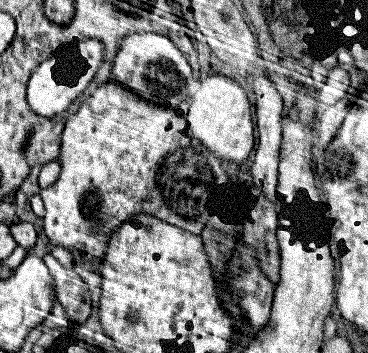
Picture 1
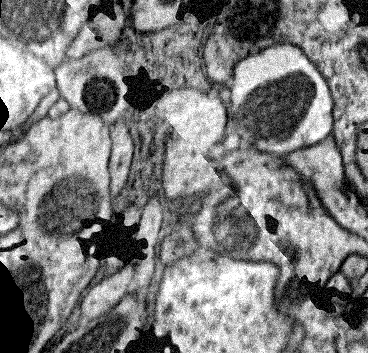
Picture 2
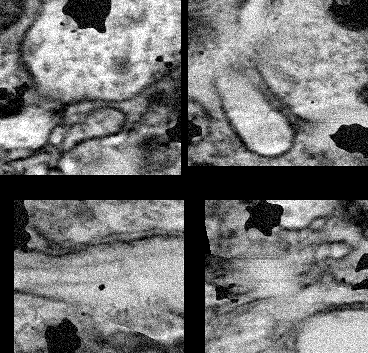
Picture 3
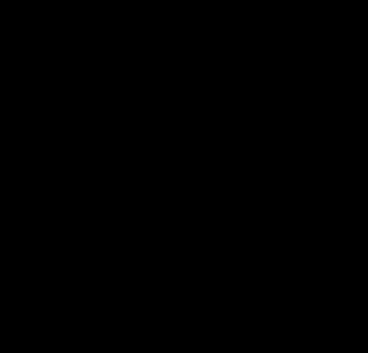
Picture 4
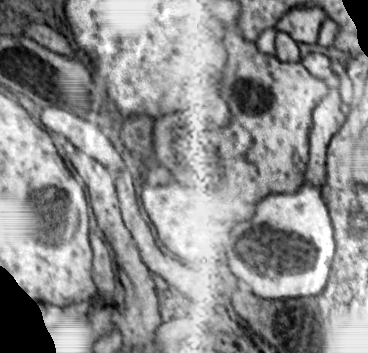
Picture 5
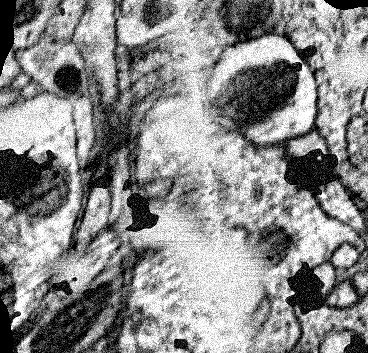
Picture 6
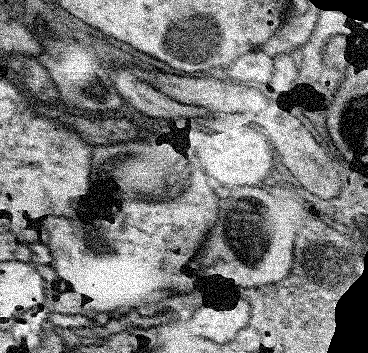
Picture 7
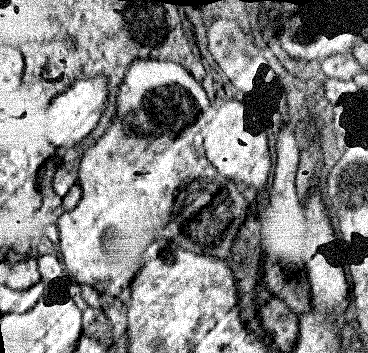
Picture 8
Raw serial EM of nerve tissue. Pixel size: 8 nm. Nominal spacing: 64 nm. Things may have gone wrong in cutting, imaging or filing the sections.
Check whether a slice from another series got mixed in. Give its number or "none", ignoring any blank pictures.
none

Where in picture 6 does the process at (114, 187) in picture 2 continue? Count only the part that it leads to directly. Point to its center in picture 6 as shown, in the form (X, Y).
(83, 109)

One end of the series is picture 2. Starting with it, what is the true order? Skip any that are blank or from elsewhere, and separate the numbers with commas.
2, 6, 5, 7, 8, 1, 3

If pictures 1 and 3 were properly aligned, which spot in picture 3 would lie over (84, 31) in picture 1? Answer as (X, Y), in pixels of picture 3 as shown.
(208, 93)

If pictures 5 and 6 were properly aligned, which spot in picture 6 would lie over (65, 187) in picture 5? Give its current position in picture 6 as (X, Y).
(67, 208)

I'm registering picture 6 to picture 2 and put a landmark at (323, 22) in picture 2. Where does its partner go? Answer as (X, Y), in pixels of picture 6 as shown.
(311, 12)

